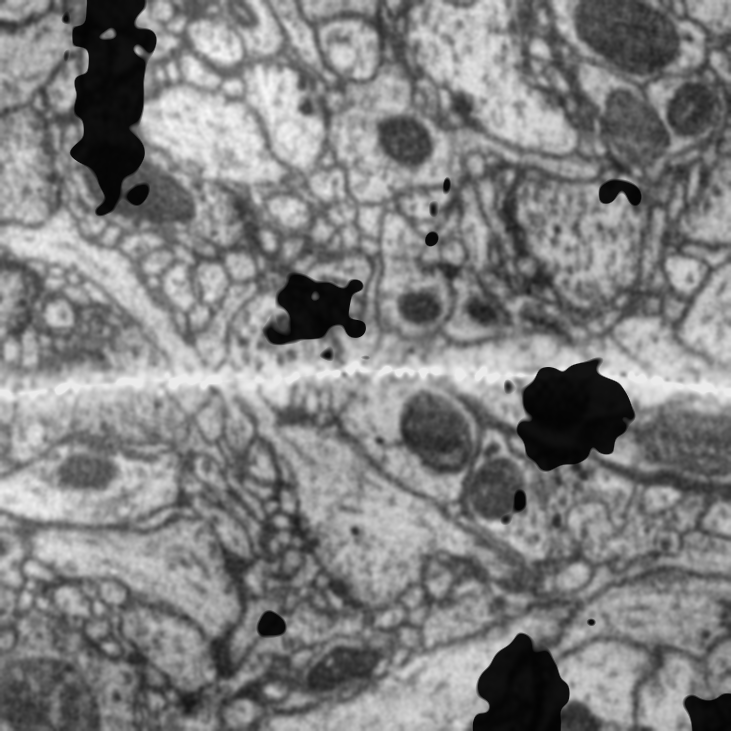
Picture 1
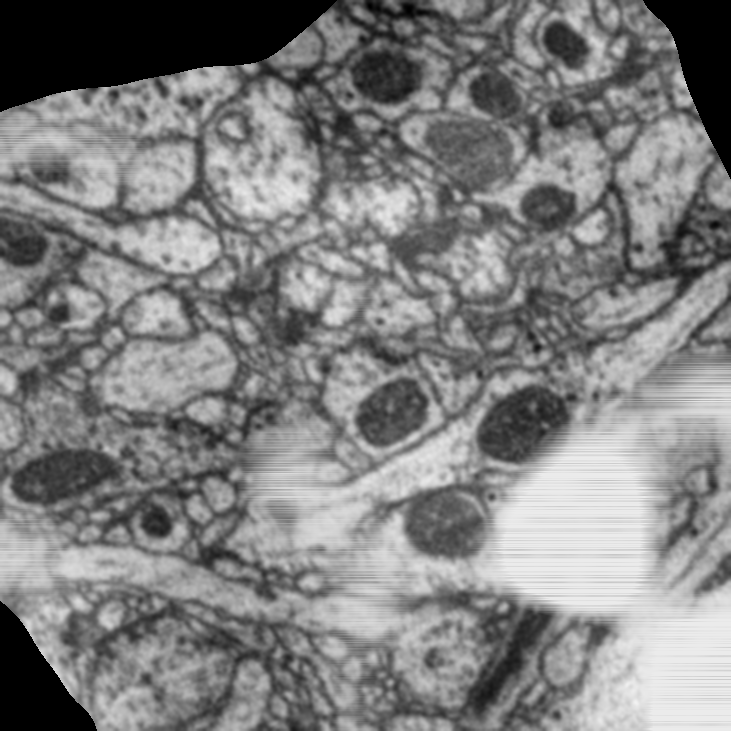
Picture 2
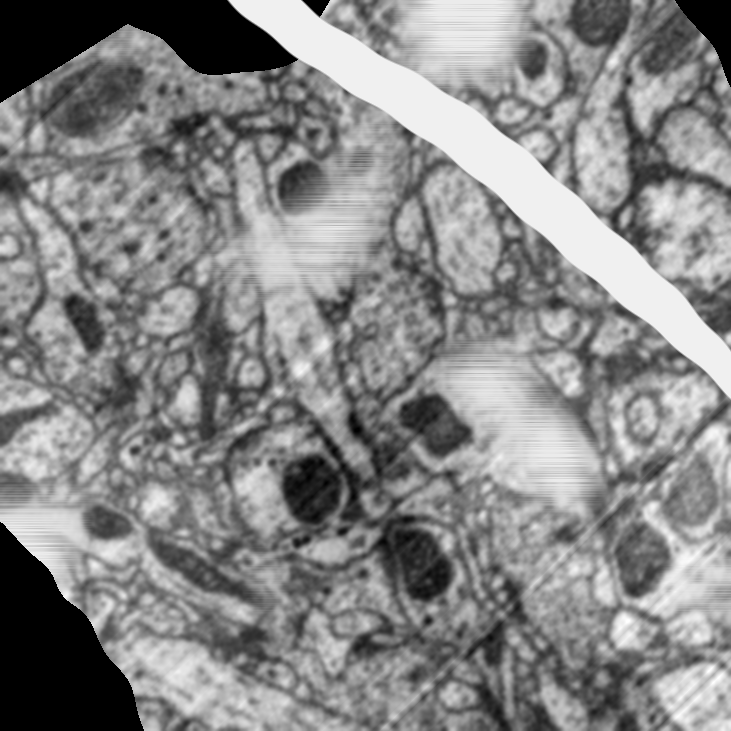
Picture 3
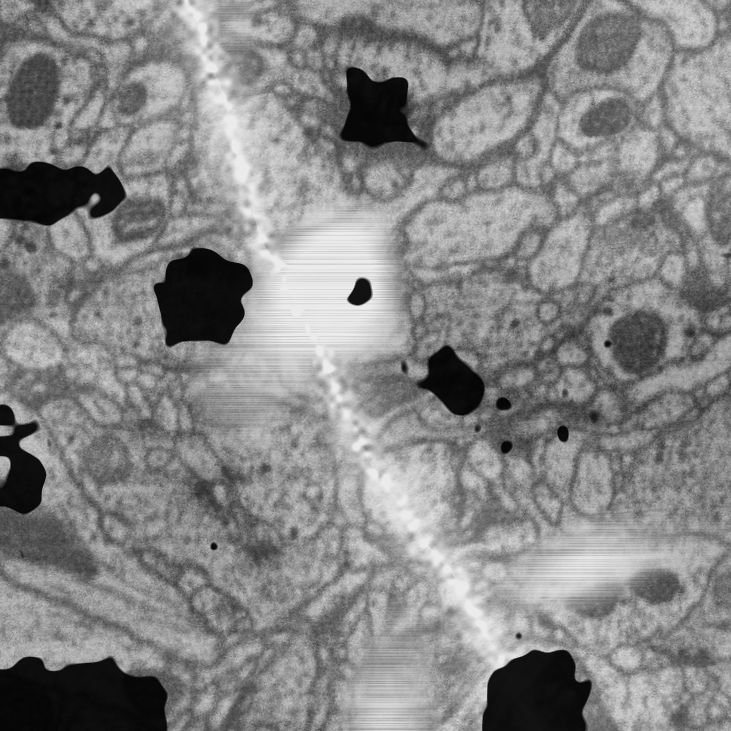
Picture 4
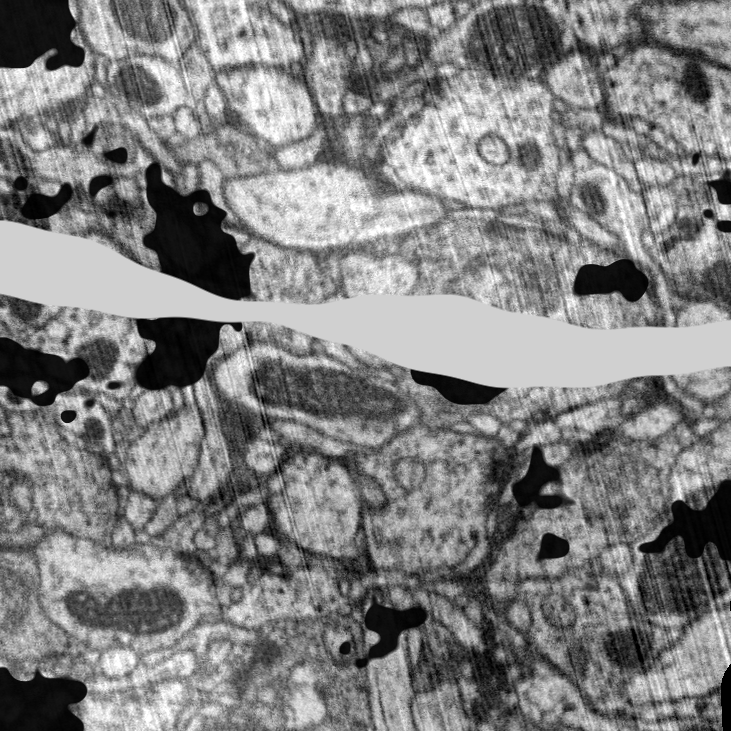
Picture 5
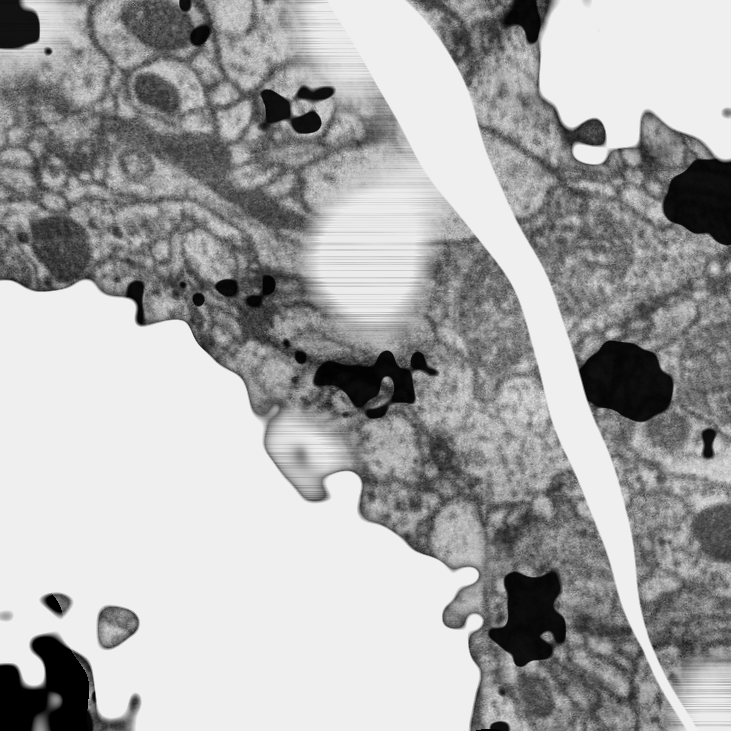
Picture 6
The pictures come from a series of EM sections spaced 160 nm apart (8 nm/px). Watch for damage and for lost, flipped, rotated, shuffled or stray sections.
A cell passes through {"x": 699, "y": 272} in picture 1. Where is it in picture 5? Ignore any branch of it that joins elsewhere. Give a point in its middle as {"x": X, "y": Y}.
{"x": 661, "y": 203}

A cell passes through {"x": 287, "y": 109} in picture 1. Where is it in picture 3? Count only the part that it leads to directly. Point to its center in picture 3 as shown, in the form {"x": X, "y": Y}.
{"x": 539, "y": 146}

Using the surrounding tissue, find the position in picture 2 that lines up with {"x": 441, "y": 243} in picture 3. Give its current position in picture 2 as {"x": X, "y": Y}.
{"x": 212, "y": 380}

